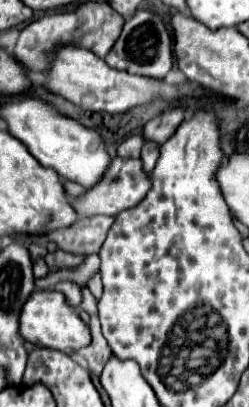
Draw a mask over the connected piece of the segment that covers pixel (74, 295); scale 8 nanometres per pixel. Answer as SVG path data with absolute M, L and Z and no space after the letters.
M60 282L60 284L56 284L56 290L64 292L64 294L66 294L66 300L68 300L72 306L78 306L80 300L82 300L82 292L80 292L80 286L78 286L78 284Z

